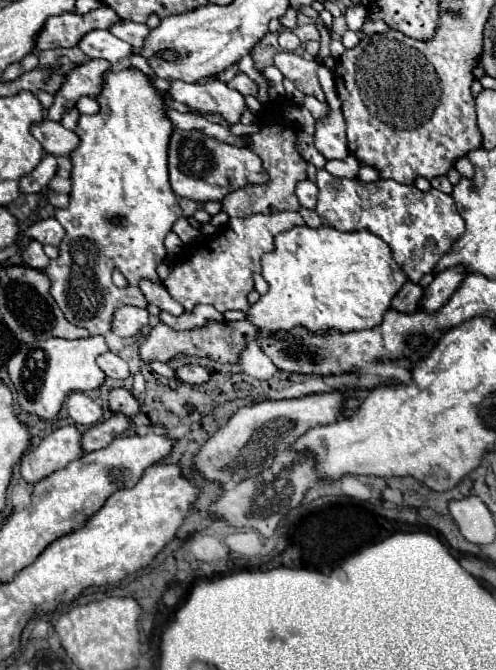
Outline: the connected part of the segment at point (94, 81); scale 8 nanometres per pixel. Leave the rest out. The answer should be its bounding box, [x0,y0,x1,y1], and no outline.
[48,59,110,121]

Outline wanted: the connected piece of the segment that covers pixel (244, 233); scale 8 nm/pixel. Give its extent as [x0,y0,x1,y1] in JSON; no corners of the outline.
[164,211,304,313]

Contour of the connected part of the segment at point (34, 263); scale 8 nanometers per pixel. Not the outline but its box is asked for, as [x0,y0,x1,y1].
[22,241,50,269]

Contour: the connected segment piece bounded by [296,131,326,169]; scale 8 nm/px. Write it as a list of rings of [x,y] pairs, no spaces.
[[[298,131],[298,135],[296,135],[296,149],[298,149],[298,153],[300,153],[308,163],[316,165],[318,169],[324,169],[326,159],[324,159],[324,155],[314,147],[312,135],[308,135],[308,133],[304,133],[304,131]]]

